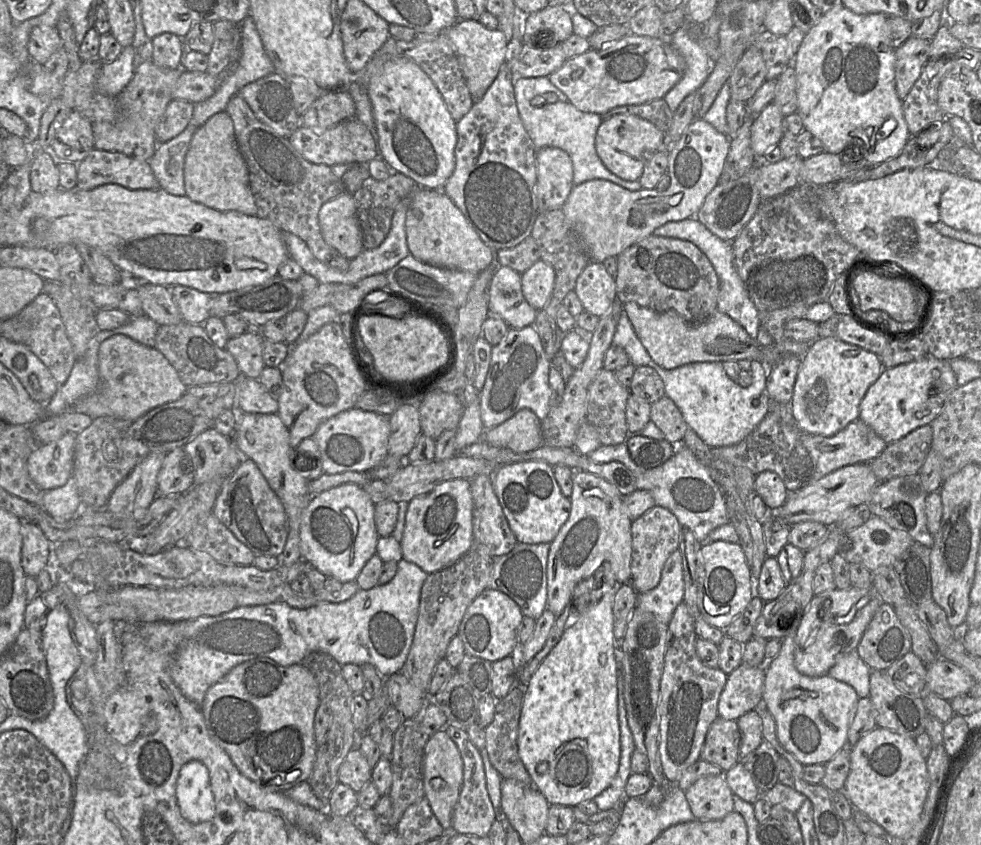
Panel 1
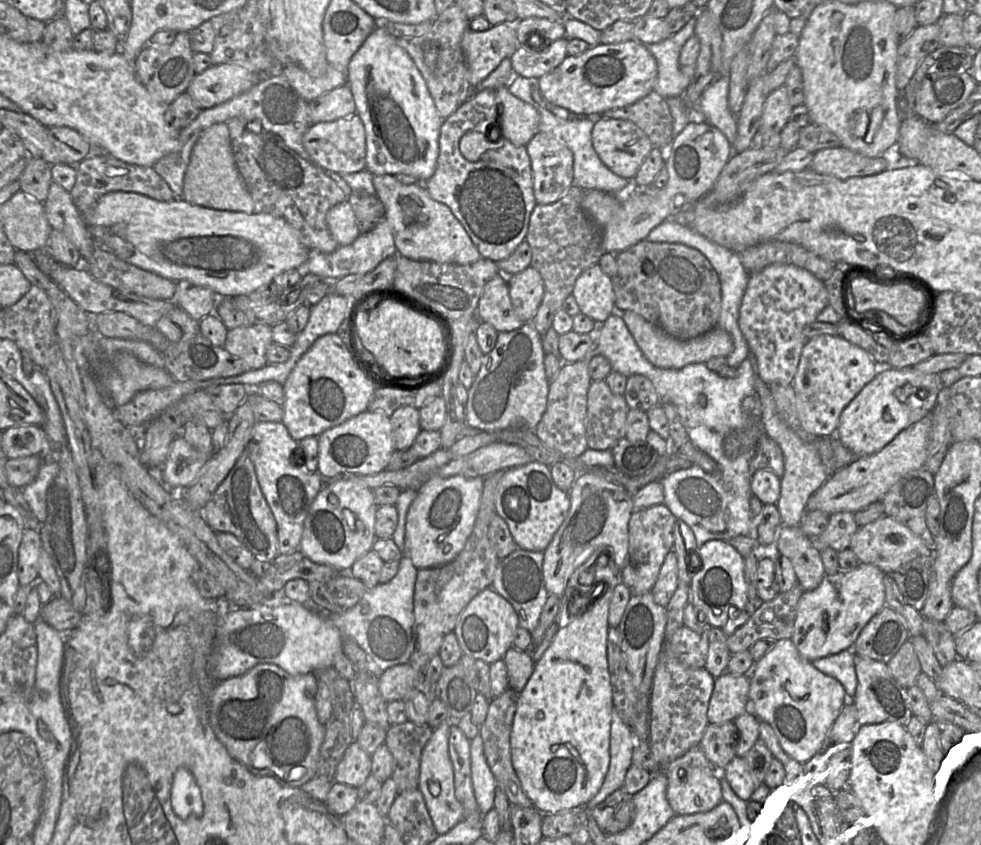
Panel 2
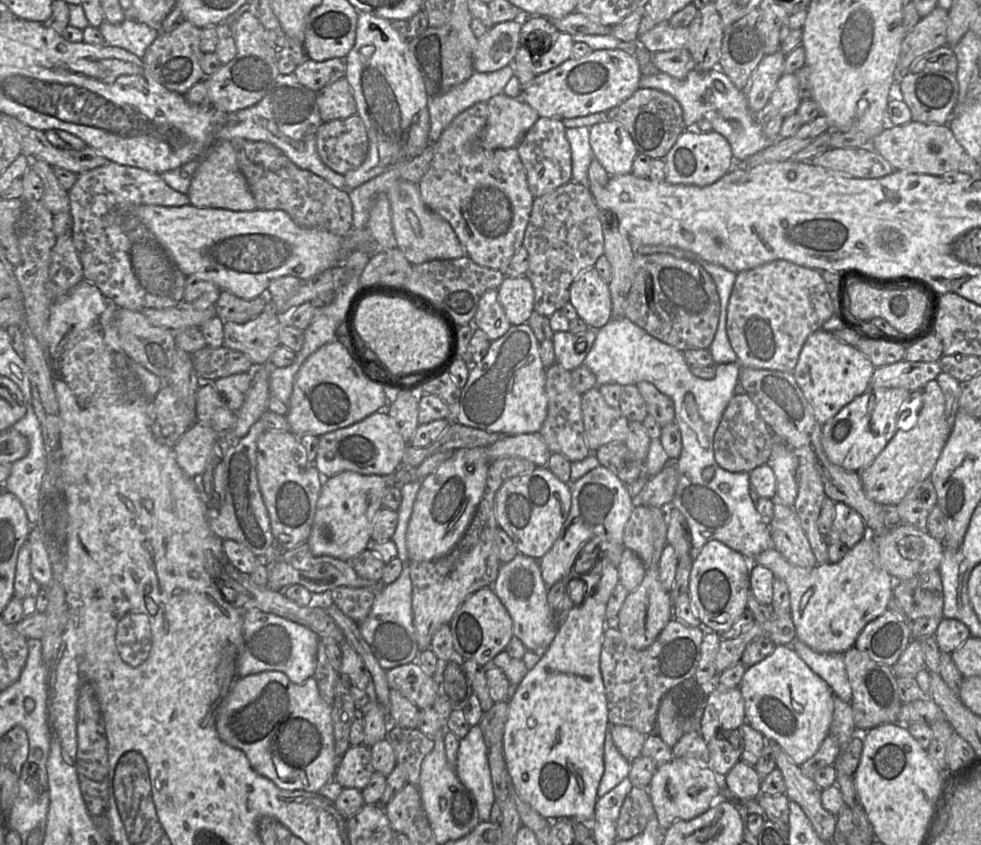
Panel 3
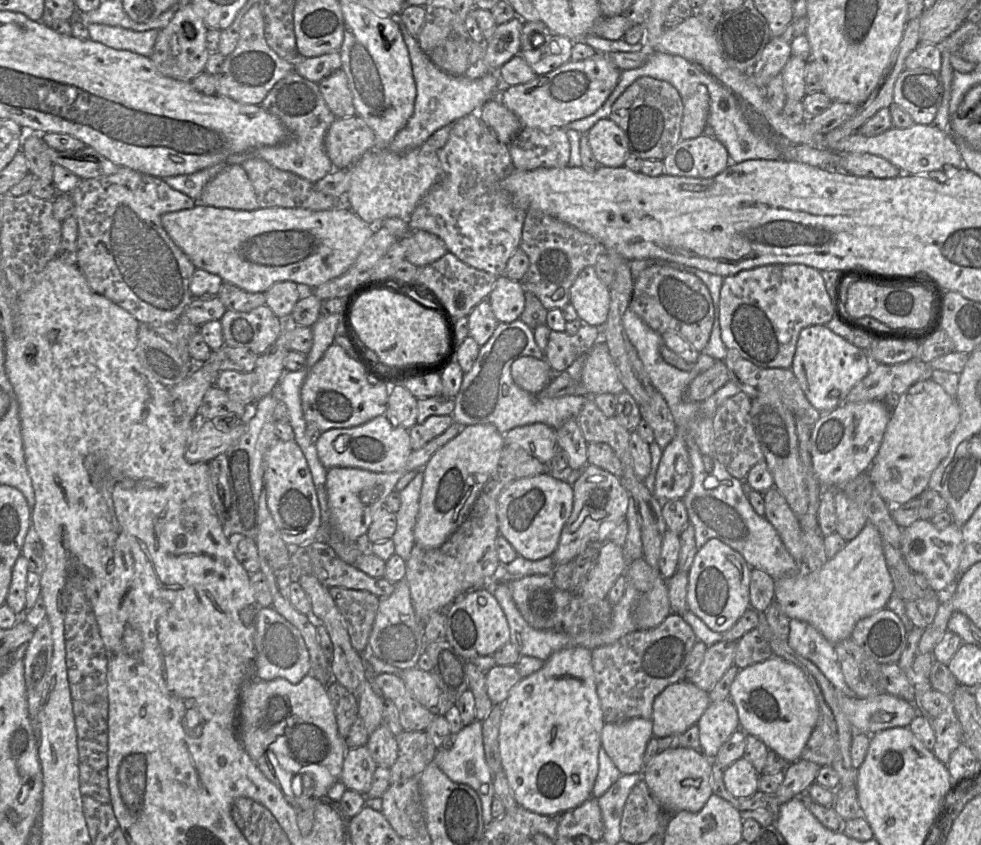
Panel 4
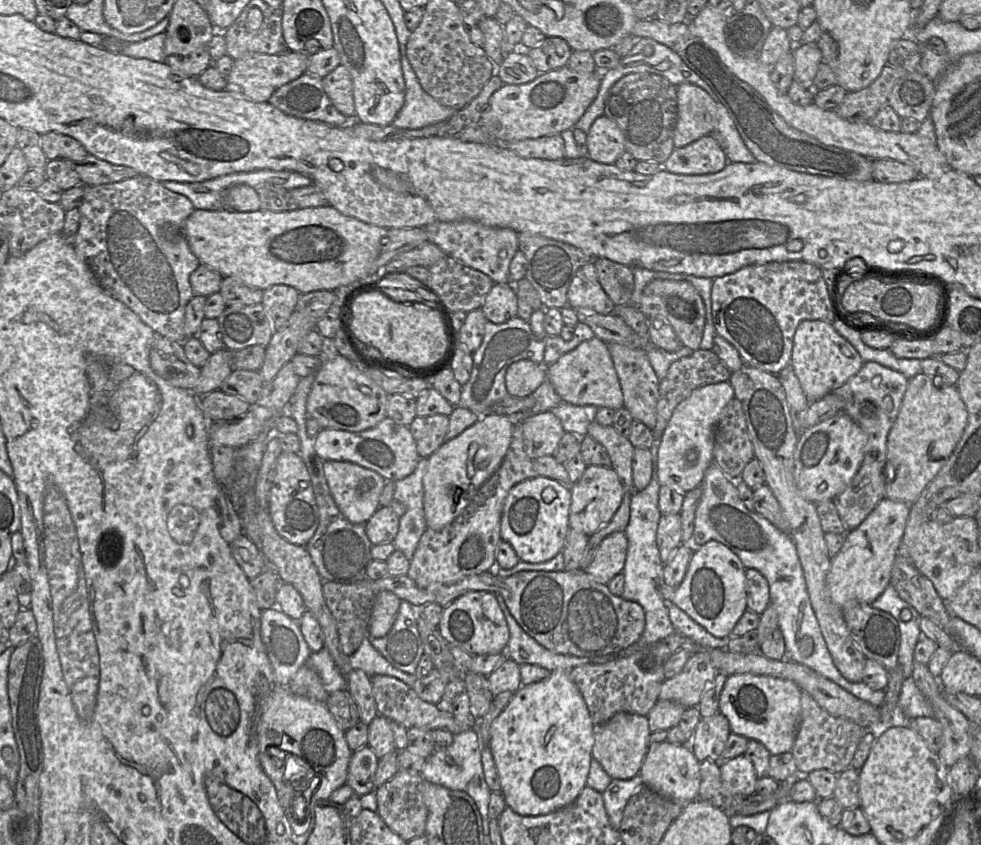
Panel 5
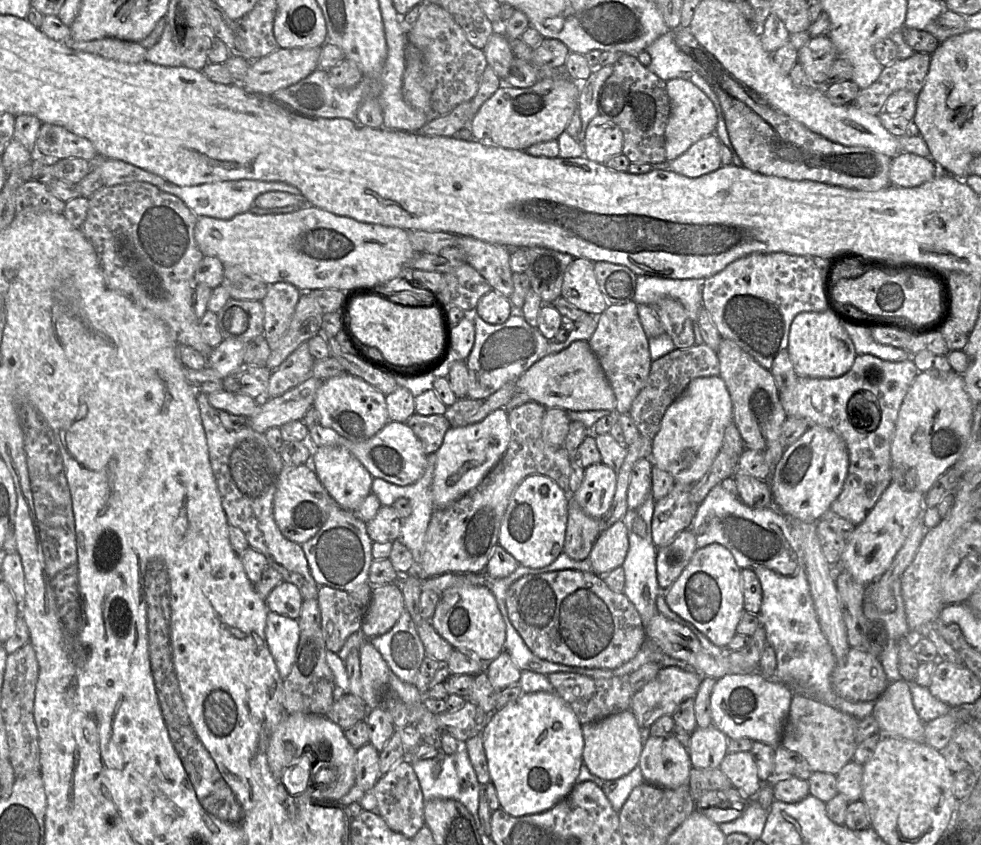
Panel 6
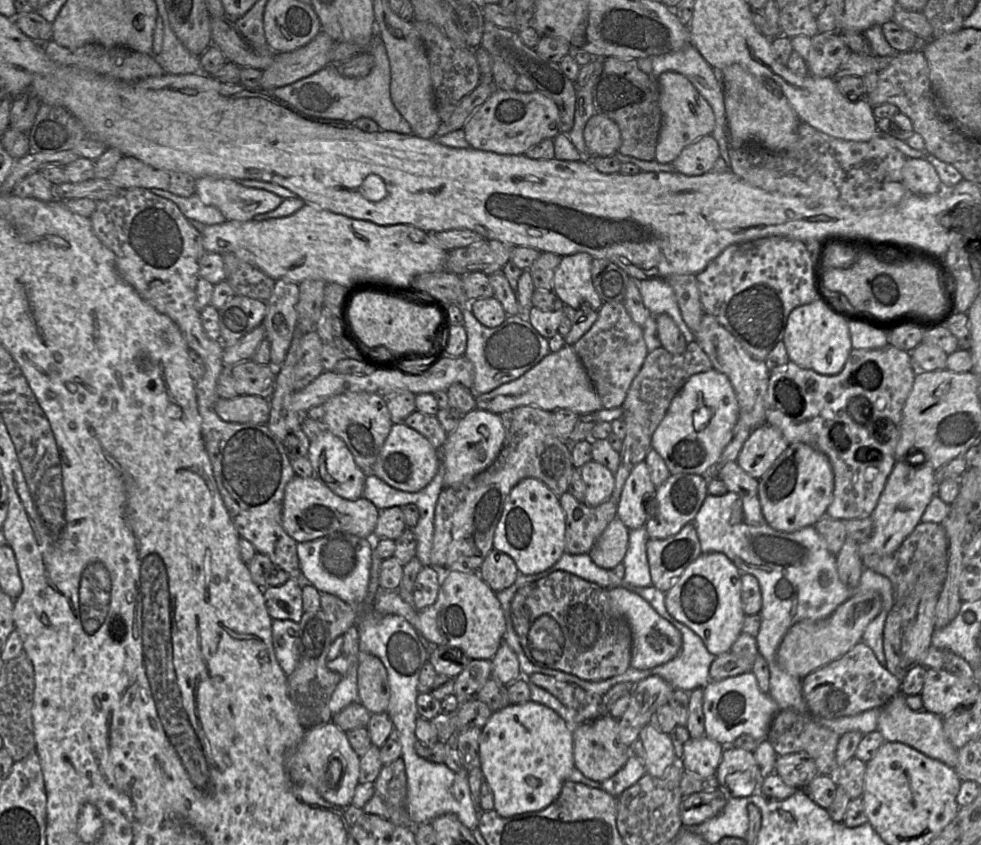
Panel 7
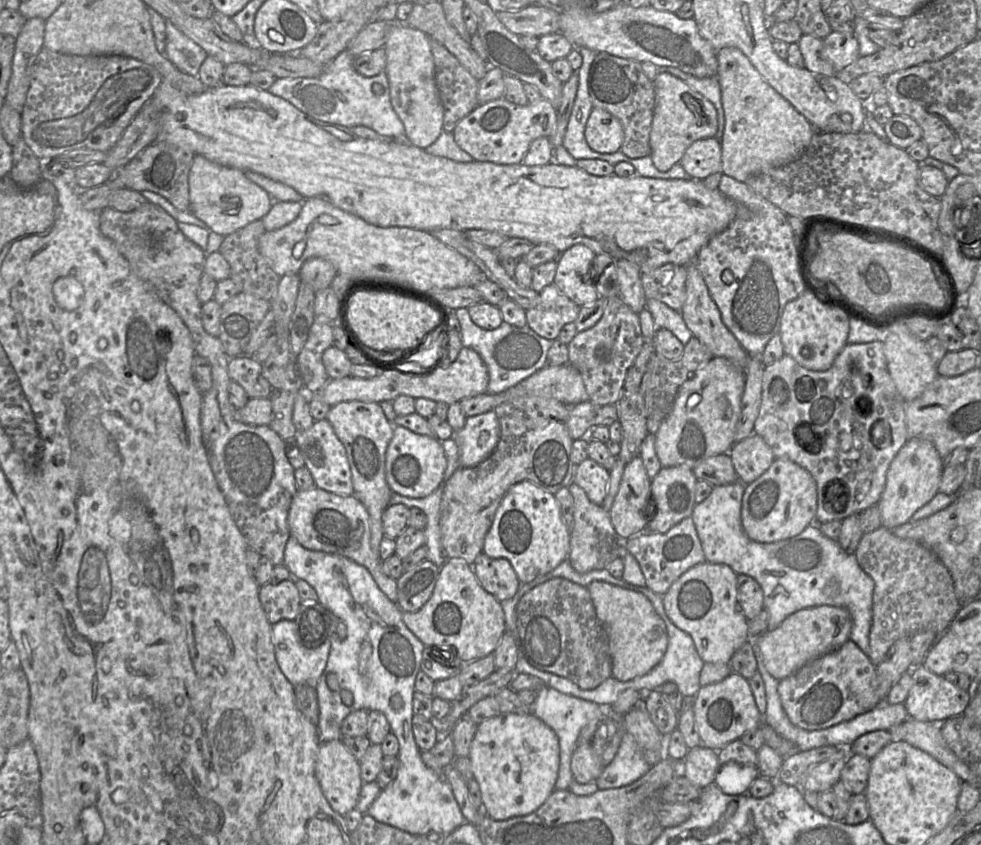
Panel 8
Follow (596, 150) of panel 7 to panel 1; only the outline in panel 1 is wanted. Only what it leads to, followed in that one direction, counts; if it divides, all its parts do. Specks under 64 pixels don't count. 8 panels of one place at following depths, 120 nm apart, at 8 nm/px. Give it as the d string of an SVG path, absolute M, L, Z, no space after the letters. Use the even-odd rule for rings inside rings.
M615 114L600 124L595 148L604 166L625 181L639 180L646 161L662 147L665 133L651 122L635 115Z

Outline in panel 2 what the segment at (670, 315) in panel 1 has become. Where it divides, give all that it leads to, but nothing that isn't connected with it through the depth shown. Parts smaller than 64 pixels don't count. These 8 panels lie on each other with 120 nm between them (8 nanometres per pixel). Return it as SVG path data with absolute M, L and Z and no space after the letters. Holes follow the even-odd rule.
M617 309L617 313L623 318L645 358L658 368L681 369L693 363L705 364L714 357L727 357L734 350L731 335L718 326L698 337L679 340L668 335L659 326L647 321L633 311L626 310L622 312Z

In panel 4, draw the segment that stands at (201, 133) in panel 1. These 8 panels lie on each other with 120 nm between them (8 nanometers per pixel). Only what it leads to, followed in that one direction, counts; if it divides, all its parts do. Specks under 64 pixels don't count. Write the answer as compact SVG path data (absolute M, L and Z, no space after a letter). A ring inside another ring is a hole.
M230 164L213 177L197 203L247 211L260 208L254 187L240 164Z

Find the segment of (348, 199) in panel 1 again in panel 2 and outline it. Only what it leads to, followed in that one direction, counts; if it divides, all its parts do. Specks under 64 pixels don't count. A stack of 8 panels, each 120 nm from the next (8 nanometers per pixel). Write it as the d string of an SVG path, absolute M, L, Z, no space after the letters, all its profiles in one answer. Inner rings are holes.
M348 199L328 210L326 224L339 246L352 244L360 235L355 214Z

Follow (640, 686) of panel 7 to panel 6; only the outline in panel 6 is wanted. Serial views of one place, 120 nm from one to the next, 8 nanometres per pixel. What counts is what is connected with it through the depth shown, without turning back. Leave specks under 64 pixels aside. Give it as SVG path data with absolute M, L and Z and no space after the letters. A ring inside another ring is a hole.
M662 668L653 680L632 697L630 710L639 727L647 729L660 717L672 716L683 701L695 698L703 677L707 676L689 668Z

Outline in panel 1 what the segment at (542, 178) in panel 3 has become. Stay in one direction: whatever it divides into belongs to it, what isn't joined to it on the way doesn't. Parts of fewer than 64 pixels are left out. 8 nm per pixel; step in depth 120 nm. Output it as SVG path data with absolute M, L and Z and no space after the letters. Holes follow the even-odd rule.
M544 147L536 151L535 158L538 214L562 208L574 187L570 156L560 148Z

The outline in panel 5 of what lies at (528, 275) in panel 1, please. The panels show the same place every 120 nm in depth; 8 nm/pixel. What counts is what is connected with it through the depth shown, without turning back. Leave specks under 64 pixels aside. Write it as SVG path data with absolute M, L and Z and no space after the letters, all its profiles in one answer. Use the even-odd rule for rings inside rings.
M494 283L485 297L481 310L486 319L495 324L506 323L518 316L518 301L514 285Z

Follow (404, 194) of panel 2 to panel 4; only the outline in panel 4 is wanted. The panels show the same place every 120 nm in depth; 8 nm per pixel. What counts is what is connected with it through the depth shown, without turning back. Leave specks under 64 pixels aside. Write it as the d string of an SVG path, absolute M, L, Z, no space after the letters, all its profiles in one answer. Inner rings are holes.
M426 231L410 232L410 248L406 253L406 260L424 267L438 260L448 252L442 239Z

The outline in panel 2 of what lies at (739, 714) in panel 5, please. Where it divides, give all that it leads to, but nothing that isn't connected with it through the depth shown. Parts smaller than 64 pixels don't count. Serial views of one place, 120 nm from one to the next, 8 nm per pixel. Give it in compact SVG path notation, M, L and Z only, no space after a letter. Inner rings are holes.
M792 639L778 640L774 648L754 664L749 678L750 711L747 713L753 713L761 722L769 724L784 750L801 765L808 765L819 759L825 749L829 732L842 709L847 704L853 704L853 700L848 698L843 685L803 658Z

